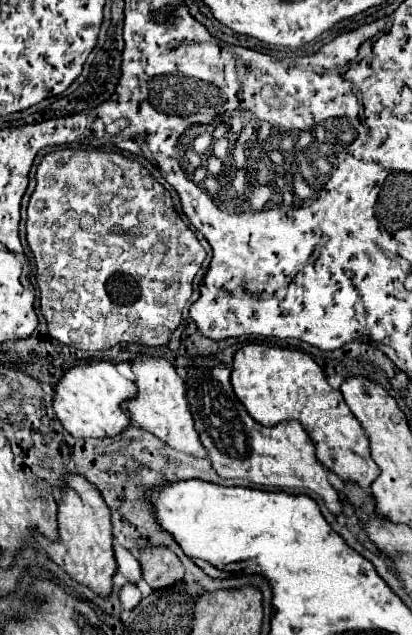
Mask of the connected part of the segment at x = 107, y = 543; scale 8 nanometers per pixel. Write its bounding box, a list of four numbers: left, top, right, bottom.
[33,474,117,596]

